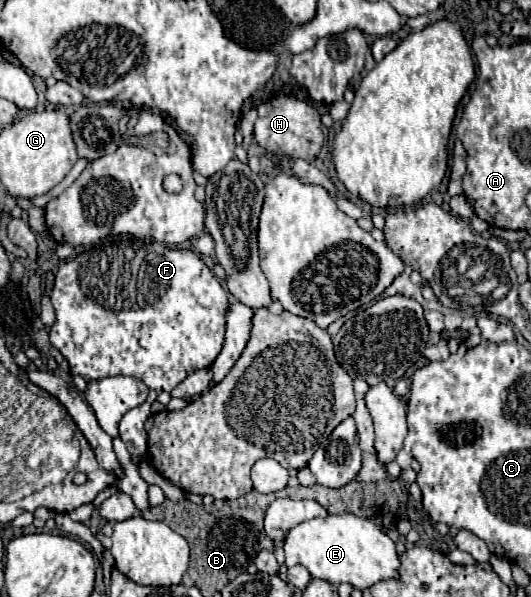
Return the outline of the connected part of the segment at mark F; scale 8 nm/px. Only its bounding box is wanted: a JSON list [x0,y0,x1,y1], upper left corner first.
[49,240,227,462]

